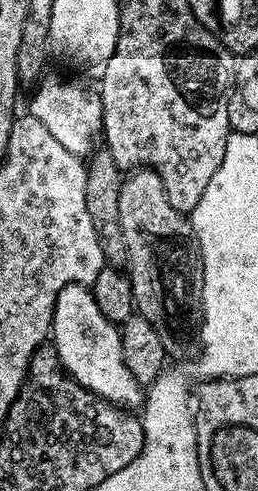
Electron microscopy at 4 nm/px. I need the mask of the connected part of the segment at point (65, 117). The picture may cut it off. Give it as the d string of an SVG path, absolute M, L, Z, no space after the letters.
M53 76L42 79L36 85L37 93L33 96L33 108L31 114L51 130L51 135L71 154L82 158L88 157L94 151L103 129L103 110L101 109L101 98L96 91L84 88L81 84L72 84L69 80L60 80Z

